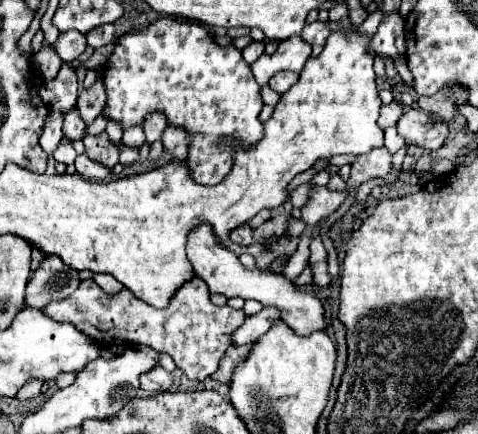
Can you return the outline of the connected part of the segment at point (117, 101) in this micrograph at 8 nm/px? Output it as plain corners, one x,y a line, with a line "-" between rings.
164,17
146,29
126,31
118,37
102,75
108,97
102,109
106,121
116,121
128,129
142,127
154,111
164,113
170,127
180,127
192,135
186,165
200,185
218,185
230,173
234,165
230,139
238,139
242,149
250,149
264,137
258,119
264,103
250,65
236,47
220,47
200,23

